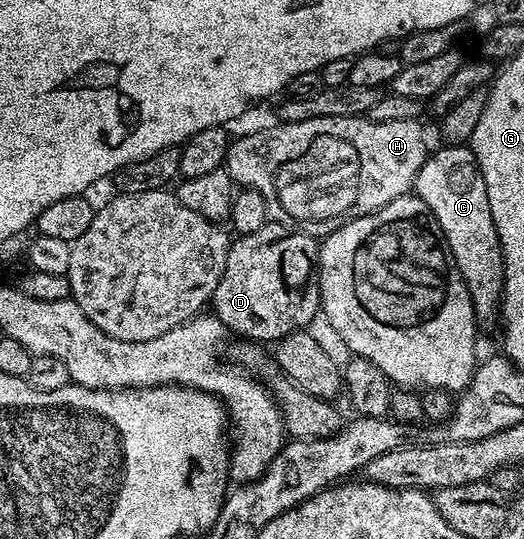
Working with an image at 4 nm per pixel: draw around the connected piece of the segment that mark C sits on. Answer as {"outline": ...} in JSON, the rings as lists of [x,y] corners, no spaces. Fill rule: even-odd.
{"outline":[[[445,144],[444,149],[433,152],[424,161],[424,166],[418,171],[414,186],[415,196],[420,197],[430,207],[434,219],[442,227],[448,250],[452,252],[454,263],[462,275],[476,312],[477,322],[497,320],[502,304],[502,290],[504,288],[504,256],[500,240],[494,227],[494,219],[490,211],[490,199],[486,195],[486,183],[476,156],[472,154],[468,145]]]}

